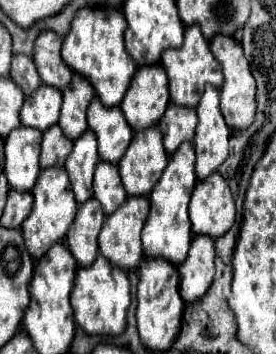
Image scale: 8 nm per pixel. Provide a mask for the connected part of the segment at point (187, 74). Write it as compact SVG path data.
M195 25L185 29L185 41L179 49L163 51L161 65L165 67L167 77L169 77L171 103L181 105L181 107L197 107L207 83L211 83L217 89L223 85L223 71L219 67L219 61L213 57L213 53L209 51L209 43L201 35L199 27L195 27Z

